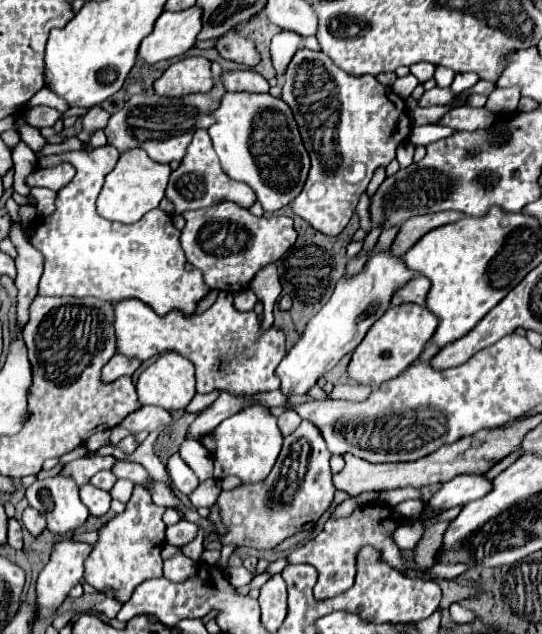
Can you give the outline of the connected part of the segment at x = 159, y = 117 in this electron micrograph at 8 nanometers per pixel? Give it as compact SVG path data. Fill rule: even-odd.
M220 80L214 82L212 90L208 94L188 94L180 98L168 98L168 96L132 96L122 110L110 116L108 126L104 128L104 134L108 138L108 144L114 146L118 152L128 152L132 148L142 148L152 160L156 162L172 162L182 160L186 156L186 148L200 128L210 128L214 124L214 108L220 106L220 100L224 96L224 86Z

